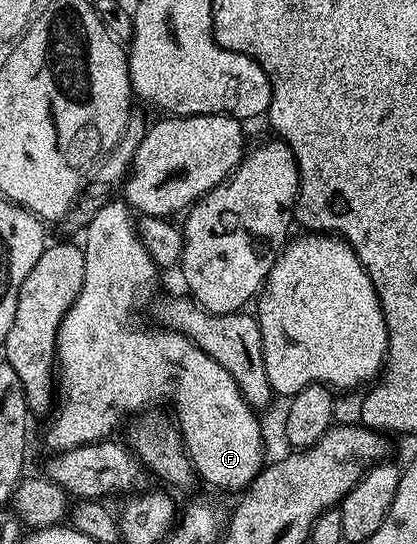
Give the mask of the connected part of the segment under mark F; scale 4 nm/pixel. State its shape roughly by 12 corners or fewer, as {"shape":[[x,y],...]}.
{"shape":[[131,205],[82,233],[57,334],[57,453],[162,396],[196,477],[242,493],[260,417],[189,338],[135,328],[156,264]]}

